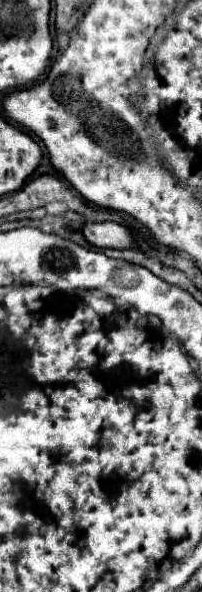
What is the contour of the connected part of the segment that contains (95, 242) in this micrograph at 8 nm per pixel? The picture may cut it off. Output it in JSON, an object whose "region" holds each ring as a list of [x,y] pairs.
{"region":[[[100,222],[92,226],[84,226],[84,236],[92,246],[98,248],[134,248],[134,238],[128,228],[116,222]]]}

